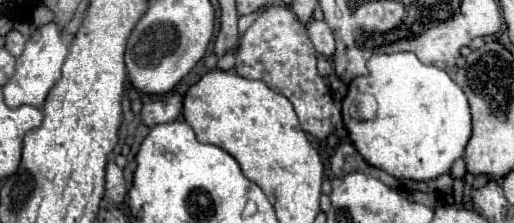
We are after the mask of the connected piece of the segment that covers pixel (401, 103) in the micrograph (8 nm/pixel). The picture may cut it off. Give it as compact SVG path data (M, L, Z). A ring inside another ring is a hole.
M391 53L391 55L373 55L367 63L369 75L357 77L349 83L349 91L343 99L343 119L345 127L353 139L355 149L361 157L389 175L397 179L413 179L413 181L431 181L443 173L449 173L455 159L463 157L465 145L471 137L471 113L469 103L461 87L439 67L423 65L413 53ZM359 93L375 95L379 109L371 121L359 121L349 115L349 105Z

